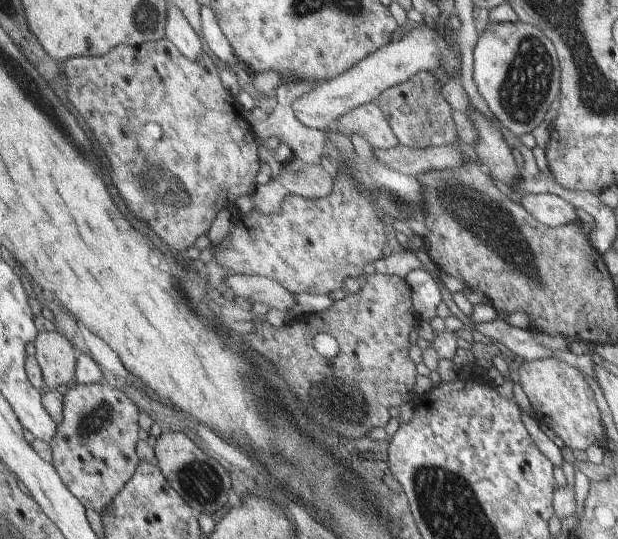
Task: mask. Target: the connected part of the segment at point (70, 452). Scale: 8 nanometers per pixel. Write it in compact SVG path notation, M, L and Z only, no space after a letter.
M80 384L67 390L63 401L63 420L58 424L57 432L50 441L53 449L53 464L64 480L65 486L86 506L99 512L122 489L124 482L132 475L138 458L134 444L138 439L138 410L132 401L106 385Z

